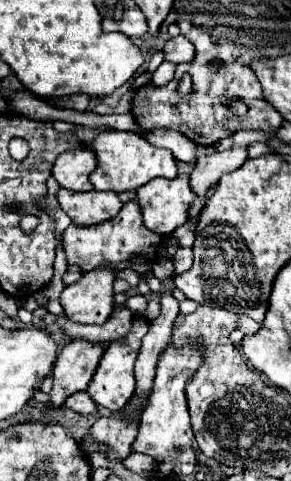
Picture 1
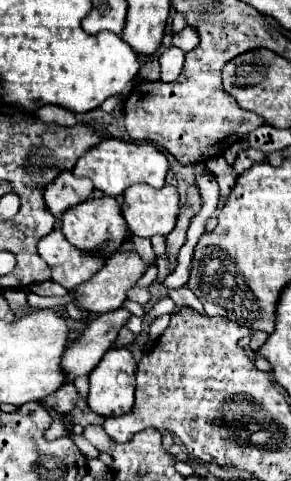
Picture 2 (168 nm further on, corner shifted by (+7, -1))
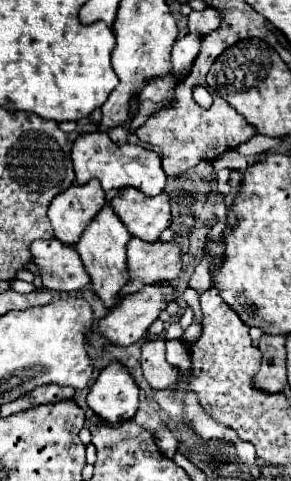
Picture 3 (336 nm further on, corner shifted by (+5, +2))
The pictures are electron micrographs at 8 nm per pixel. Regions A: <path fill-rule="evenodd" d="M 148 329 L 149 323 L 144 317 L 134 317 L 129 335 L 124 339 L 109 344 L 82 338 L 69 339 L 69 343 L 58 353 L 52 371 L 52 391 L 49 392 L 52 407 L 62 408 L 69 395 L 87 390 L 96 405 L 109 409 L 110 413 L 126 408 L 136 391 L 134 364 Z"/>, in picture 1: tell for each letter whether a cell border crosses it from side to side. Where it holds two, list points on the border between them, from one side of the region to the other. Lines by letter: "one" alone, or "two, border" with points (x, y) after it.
A: two, border (108, 344), (86, 386), (87, 389)

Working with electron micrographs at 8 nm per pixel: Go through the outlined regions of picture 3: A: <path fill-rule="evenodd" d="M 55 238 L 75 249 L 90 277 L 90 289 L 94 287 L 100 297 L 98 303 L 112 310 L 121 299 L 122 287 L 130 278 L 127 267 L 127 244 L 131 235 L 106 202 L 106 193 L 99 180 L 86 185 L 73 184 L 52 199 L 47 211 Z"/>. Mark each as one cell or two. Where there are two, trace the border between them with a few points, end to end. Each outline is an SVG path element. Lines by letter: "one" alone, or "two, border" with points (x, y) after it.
A: two, border (106, 203), (85, 227), (75, 245)

